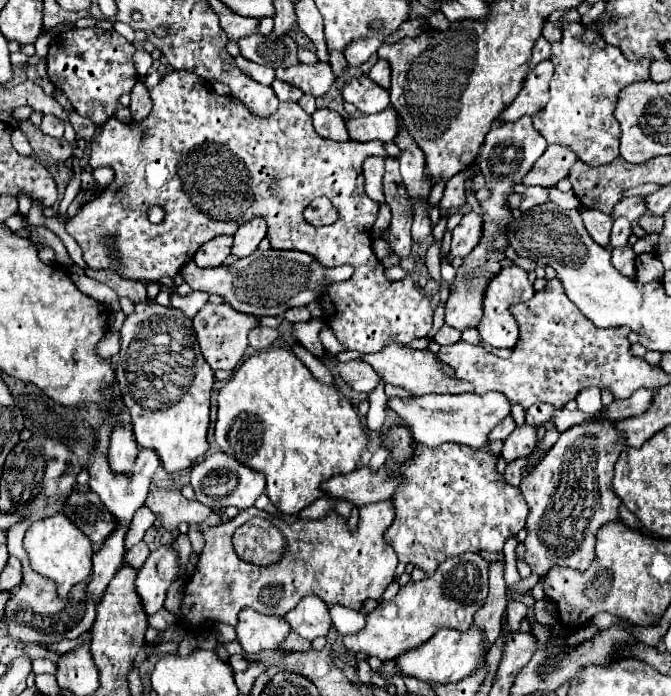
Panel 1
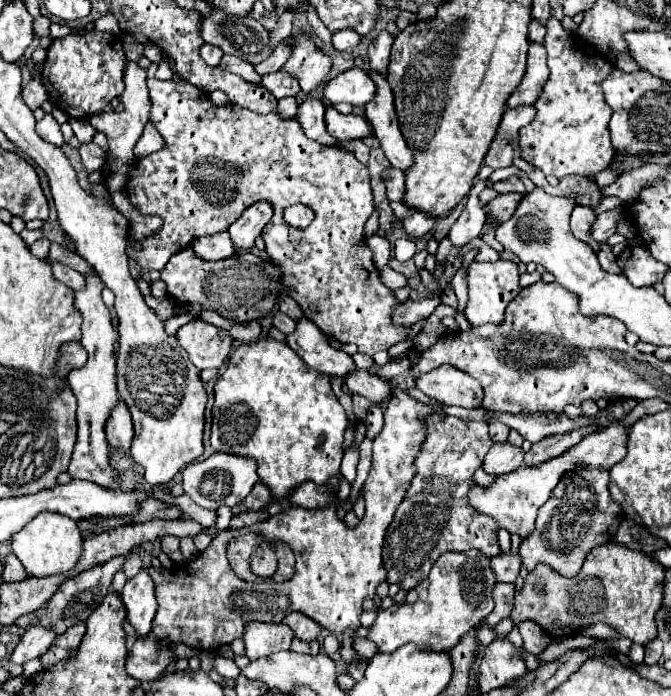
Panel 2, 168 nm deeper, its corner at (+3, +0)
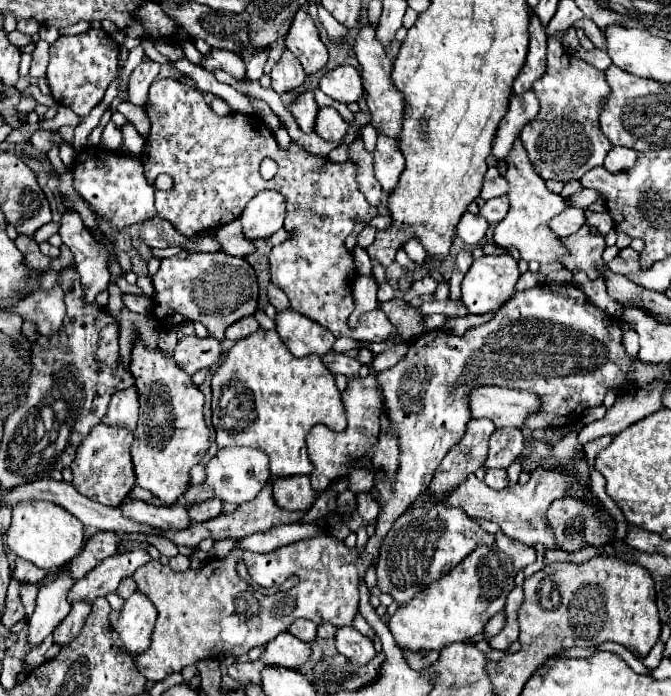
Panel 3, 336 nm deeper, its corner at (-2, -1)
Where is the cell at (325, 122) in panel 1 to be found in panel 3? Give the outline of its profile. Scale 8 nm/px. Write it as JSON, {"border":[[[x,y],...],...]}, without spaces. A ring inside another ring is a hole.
{"border":[[[304,91],[300,93],[292,105],[288,107],[298,123],[298,127],[304,131],[304,133],[312,133],[314,131],[314,119],[316,119],[316,113],[318,113],[318,105],[314,101],[314,93],[312,91]]]}

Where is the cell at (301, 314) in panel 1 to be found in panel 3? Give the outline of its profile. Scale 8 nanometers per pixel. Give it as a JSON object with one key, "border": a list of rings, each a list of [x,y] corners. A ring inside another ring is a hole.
{"border":[[[268,285],[268,301],[278,309],[278,311],[282,311],[282,309],[286,309],[286,307],[290,307],[290,303],[288,303],[288,297],[276,287],[276,285]]]}

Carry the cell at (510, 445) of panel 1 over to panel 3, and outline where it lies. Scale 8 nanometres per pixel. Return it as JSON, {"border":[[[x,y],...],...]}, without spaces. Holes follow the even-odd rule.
{"border":[[[492,469],[492,471],[486,471],[486,477],[484,477],[484,483],[492,489],[504,489],[508,485],[508,475],[506,475],[506,469]]]}

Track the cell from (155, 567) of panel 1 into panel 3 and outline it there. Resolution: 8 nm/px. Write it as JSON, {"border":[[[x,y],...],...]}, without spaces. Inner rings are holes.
{"border":[[[134,593],[126,599],[120,617],[112,623],[112,629],[118,633],[118,637],[124,643],[124,651],[132,657],[142,655],[150,647],[150,637],[154,631],[156,611],[154,605],[150,605],[150,599],[146,599],[140,593]]]}

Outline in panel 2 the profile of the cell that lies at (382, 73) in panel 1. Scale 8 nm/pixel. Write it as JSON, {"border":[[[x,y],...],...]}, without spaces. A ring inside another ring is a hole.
{"border":[[[381,32],[381,34],[377,36],[377,40],[369,46],[371,72],[377,72],[377,74],[385,74],[385,72],[387,72],[391,46],[393,46],[393,38],[391,38],[387,32]]]}

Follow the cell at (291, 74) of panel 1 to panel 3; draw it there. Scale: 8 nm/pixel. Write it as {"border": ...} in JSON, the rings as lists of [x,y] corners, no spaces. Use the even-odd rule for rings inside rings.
{"border":[[[306,5],[296,11],[294,23],[290,25],[284,45],[288,47],[288,51],[292,51],[300,59],[308,75],[320,71],[328,63],[326,45],[320,41],[318,29],[306,11]]]}

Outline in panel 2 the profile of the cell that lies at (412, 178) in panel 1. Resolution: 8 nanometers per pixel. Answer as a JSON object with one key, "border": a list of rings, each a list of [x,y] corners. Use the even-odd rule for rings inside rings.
{"border":[[[371,72],[371,78],[377,84],[377,94],[373,102],[365,106],[365,118],[371,122],[373,134],[381,142],[381,150],[389,158],[391,166],[397,170],[407,170],[413,164],[413,152],[409,150],[405,138],[401,136],[397,114],[393,108],[391,88],[385,76]]]}

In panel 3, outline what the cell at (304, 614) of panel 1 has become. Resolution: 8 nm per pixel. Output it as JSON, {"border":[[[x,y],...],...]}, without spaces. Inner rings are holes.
{"border":[[[296,619],[290,629],[288,629],[294,637],[302,639],[302,641],[314,641],[316,639],[316,623],[308,621],[308,619]]]}

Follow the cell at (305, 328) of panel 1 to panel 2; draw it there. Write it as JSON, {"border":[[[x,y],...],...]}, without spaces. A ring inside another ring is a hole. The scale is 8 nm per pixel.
{"border":[[[275,312],[275,316],[273,316],[273,326],[275,326],[277,330],[281,330],[283,334],[291,334],[291,332],[295,332],[297,322],[291,320],[289,316],[281,314],[281,312]]]}

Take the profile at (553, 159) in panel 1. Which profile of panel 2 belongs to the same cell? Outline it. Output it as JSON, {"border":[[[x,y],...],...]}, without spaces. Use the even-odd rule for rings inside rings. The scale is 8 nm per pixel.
{"border":[[[511,176],[511,178],[503,180],[503,182],[493,184],[493,188],[497,192],[501,192],[501,194],[505,194],[505,192],[523,192],[523,182],[521,182],[519,176]]]}

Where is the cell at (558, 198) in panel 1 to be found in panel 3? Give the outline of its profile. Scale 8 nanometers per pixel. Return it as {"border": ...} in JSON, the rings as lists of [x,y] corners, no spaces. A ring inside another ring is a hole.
{"border":[[[464,213],[462,219],[460,219],[460,223],[458,223],[458,237],[466,245],[478,245],[484,239],[486,231],[488,231],[488,223],[480,215]]]}

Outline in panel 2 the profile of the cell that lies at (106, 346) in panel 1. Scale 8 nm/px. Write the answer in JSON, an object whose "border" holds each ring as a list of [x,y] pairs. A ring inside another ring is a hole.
{"border":[[[71,342],[71,344],[65,344],[63,346],[63,352],[61,352],[61,364],[57,364],[57,370],[59,370],[59,376],[67,376],[73,368],[81,368],[85,366],[89,354],[87,350],[79,344],[79,342]]]}

